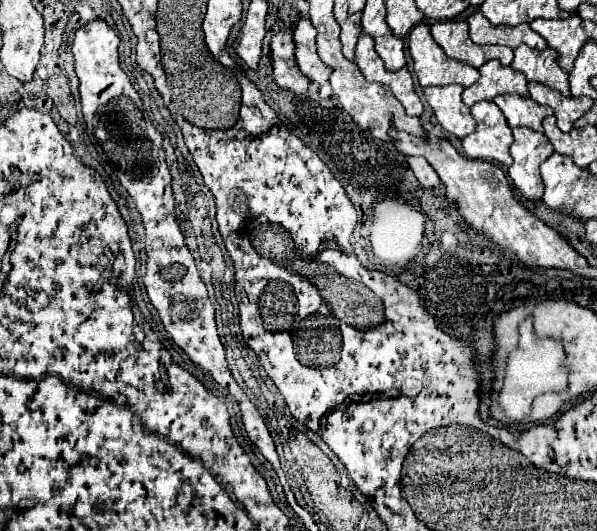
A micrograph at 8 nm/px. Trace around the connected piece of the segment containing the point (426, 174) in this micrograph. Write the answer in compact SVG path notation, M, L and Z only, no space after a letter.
M410 156L408 158L408 166L410 166L410 170L414 172L414 176L418 178L418 182L422 184L422 186L426 186L426 188L440 188L442 184L440 184L440 178L438 178L438 174L434 172L434 168L424 160L424 158L416 158L416 156Z

